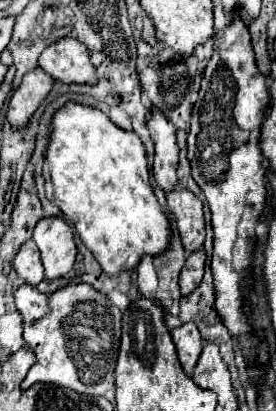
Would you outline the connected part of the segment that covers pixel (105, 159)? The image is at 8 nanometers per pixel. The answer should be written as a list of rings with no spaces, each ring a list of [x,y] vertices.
[[[74,101],[56,109],[50,121],[42,175],[48,199],[74,223],[80,241],[92,251],[108,275],[122,269],[134,269],[144,255],[158,255],[166,249],[170,235],[168,217],[152,193],[144,145],[134,131],[122,131],[122,127],[114,125],[100,109]]]

